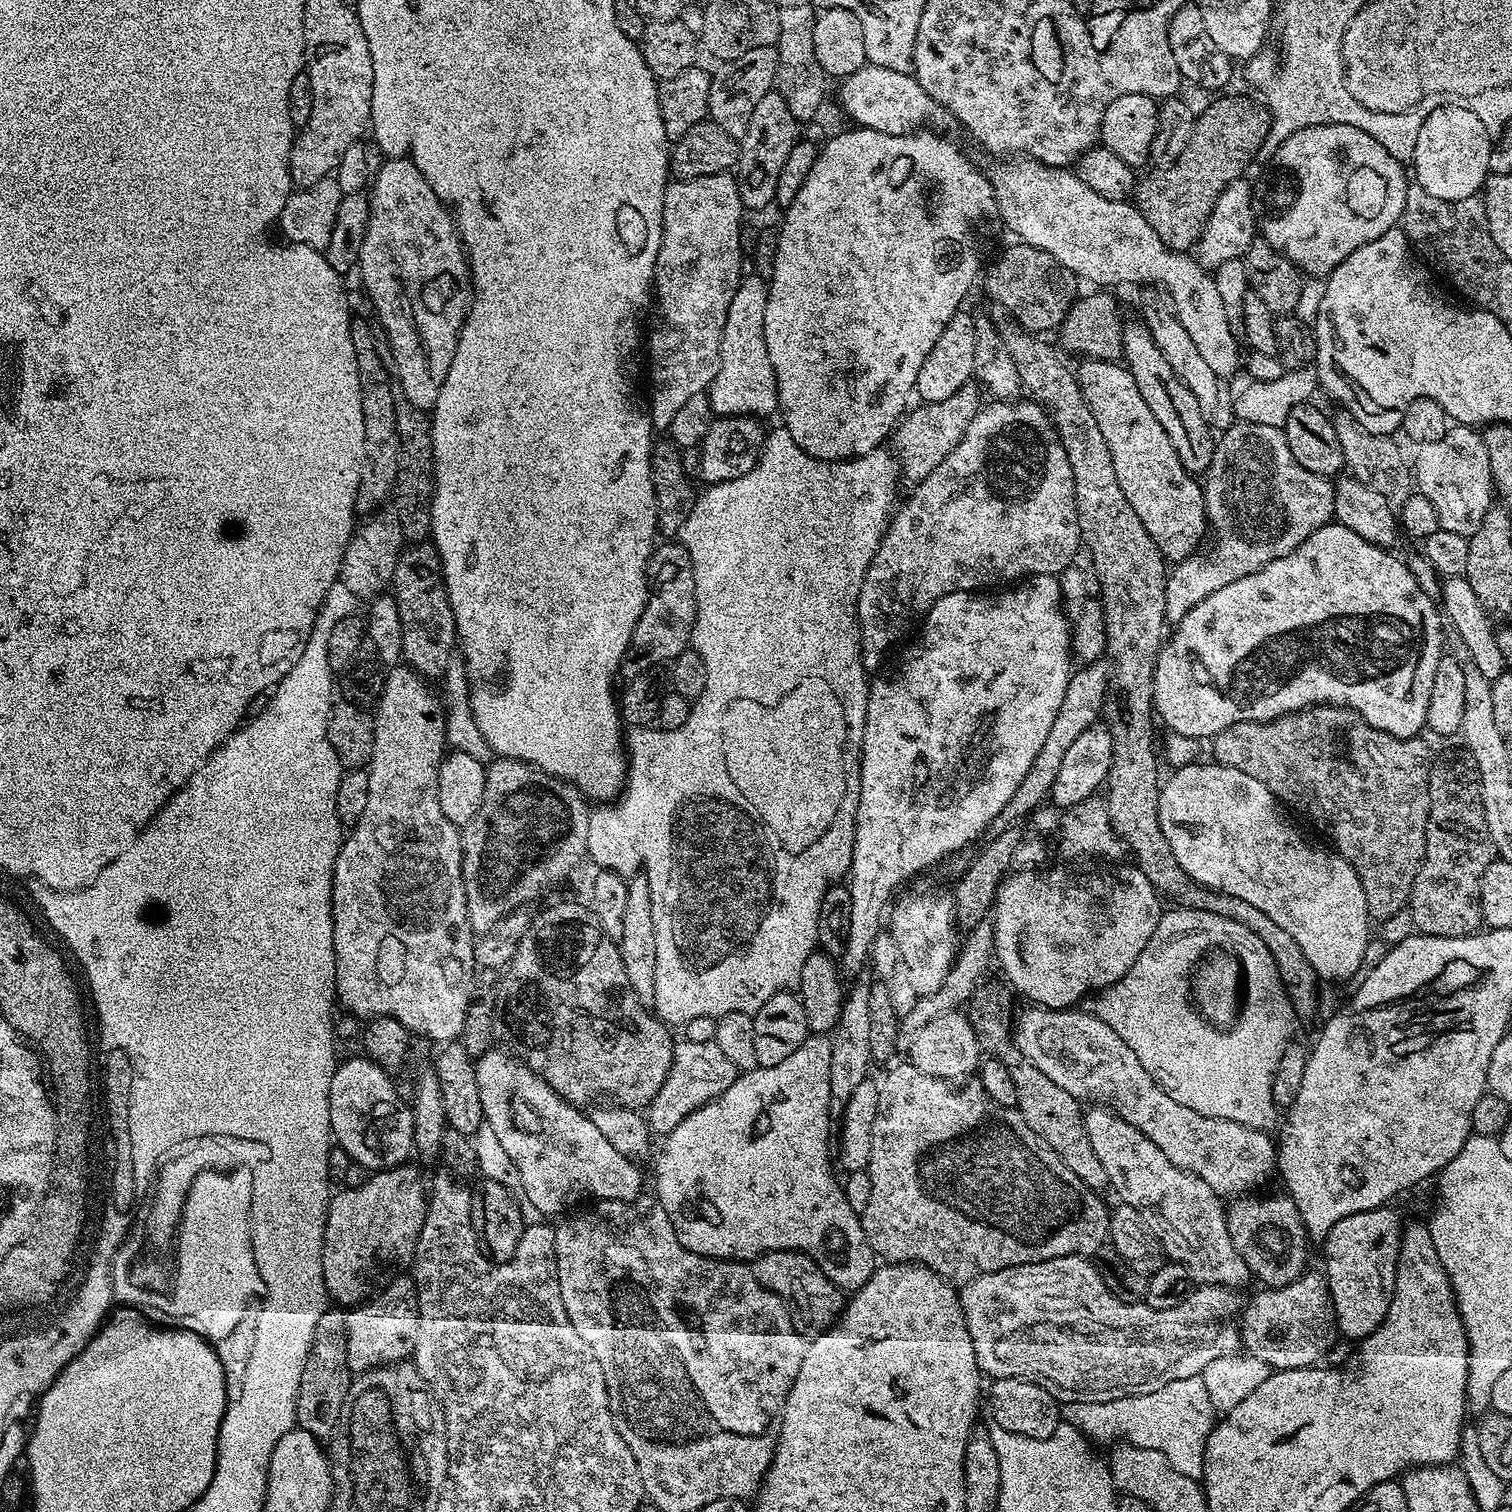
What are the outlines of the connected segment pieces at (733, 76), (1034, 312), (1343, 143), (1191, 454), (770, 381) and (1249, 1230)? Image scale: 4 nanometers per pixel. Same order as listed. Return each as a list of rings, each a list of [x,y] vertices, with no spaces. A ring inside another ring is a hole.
[[[758,46],[754,50],[746,50],[746,54],[720,66],[710,82],[708,114],[712,123],[726,130],[726,134],[737,138],[744,136],[746,126],[750,126],[750,114],[754,114],[754,106],[758,106],[759,100],[773,91],[777,70],[778,54],[773,46]]]
[[[1023,242],[1013,243],[1013,248],[1008,248],[992,265],[987,265],[986,271],[982,276],[984,288],[988,291],[988,296],[1000,308],[1005,308],[1007,315],[1015,320],[1025,331],[1033,334],[1048,334],[1051,330],[1059,329],[1064,323],[1064,315],[1067,314],[1072,306],[1072,301],[1077,299],[1076,284],[1078,278],[1070,270],[1066,270],[1046,250],[1038,250],[1034,246]]]
[[[1323,124],[1310,126],[1306,130],[1298,130],[1290,134],[1282,142],[1284,160],[1300,172],[1300,180],[1304,180],[1304,188],[1300,188],[1300,200],[1296,200],[1296,208],[1284,216],[1284,220],[1276,220],[1263,239],[1273,244],[1290,262],[1294,262],[1301,273],[1312,278],[1324,278],[1332,272],[1354,250],[1366,246],[1366,242],[1374,242],[1386,234],[1386,230],[1397,227],[1401,223],[1410,176],[1404,173],[1405,165],[1395,160],[1366,130],[1358,130],[1358,126],[1342,126],[1341,124]]]
[[[1125,323],[1124,333],[1122,334],[1124,346],[1123,363],[1128,372],[1138,385],[1138,390],[1142,393],[1142,399],[1146,406],[1150,406],[1154,418],[1158,418],[1162,430],[1166,430],[1174,450],[1178,450],[1178,458],[1182,458],[1182,466],[1190,473],[1207,473],[1210,462],[1214,458],[1216,440],[1212,436],[1212,428],[1208,425],[1206,410],[1190,394],[1188,387],[1170,370],[1170,362],[1166,360],[1166,354],[1154,340],[1147,323],[1132,324]]]
[[[755,274],[745,275],[734,292],[727,311],[726,329],[723,330],[719,372],[707,393],[713,413],[719,417],[753,415],[765,418],[779,409],[777,378],[770,356],[766,354],[764,328],[767,297],[767,281]]]
[[[1245,1194],[1227,1205],[1230,1242],[1234,1242],[1234,1250],[1242,1254],[1249,1273],[1255,1279],[1257,1276],[1262,1282],[1261,1285],[1281,1288],[1304,1275],[1310,1237],[1304,1230],[1298,1206],[1294,1206],[1287,1194],[1260,1195],[1264,1194]]]

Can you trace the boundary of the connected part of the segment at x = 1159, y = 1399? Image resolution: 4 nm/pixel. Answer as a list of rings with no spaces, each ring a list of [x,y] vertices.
[[[1199,1375],[1190,1378],[1178,1378],[1174,1382],[1166,1382],[1166,1386],[1162,1386],[1150,1394],[1127,1396],[1105,1404],[1102,1402],[1065,1404],[1062,1408],[1062,1420],[1063,1423],[1074,1425],[1082,1435],[1087,1436],[1093,1442],[1116,1439],[1116,1442],[1127,1442],[1139,1448],[1158,1450],[1162,1454],[1166,1454],[1170,1466],[1174,1466],[1174,1470],[1178,1470],[1178,1474],[1186,1474],[1186,1478],[1200,1480],[1204,1474],[1206,1442],[1217,1423],[1218,1413],[1212,1407],[1210,1394],[1206,1394],[1206,1382],[1202,1382]]]

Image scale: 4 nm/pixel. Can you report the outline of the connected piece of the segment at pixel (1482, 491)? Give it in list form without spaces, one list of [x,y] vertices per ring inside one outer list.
[[[1456,424],[1445,437],[1419,445],[1416,452],[1416,462],[1412,464],[1414,484],[1433,503],[1440,527],[1454,534],[1472,536],[1492,507],[1495,495],[1483,435],[1471,425]]]

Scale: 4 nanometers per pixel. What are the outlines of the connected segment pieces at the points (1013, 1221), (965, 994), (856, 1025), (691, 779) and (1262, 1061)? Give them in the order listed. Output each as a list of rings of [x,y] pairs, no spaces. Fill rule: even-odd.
[[[911,1062],[903,1063],[893,1063],[893,1068],[878,1080],[878,1114],[874,1114],[874,1138],[870,1145],[870,1162],[866,1169],[870,1174],[870,1203],[864,1212],[859,1213],[866,1242],[881,1261],[890,1264],[919,1262],[937,1272],[943,1280],[963,1286],[976,1276],[997,1272],[1010,1266],[1041,1264],[1050,1258],[1067,1256],[1092,1258],[1105,1247],[1110,1236],[1110,1208],[1109,1205],[1104,1205],[1104,1200],[1100,1197],[1103,1195],[1097,1189],[1088,1188],[1086,1182],[1082,1182],[1082,1178],[1078,1178],[1078,1174],[1074,1174],[1074,1170],[1070,1170],[1058,1158],[1058,1154],[1054,1154],[1050,1145],[1040,1140],[1038,1134],[1030,1130],[1030,1126],[1026,1126],[1019,1108],[998,1106],[998,1102],[994,1102],[994,1098],[986,1094],[979,1079],[972,1078],[953,1087],[949,1081],[922,1074],[922,1070],[918,1070]]]
[[[990,922],[976,924],[967,933],[968,941],[963,941],[961,948],[957,951],[952,968],[947,972],[946,979],[942,986],[934,992],[919,996],[916,999],[913,1009],[902,1016],[898,1022],[898,1032],[901,1037],[910,1038],[921,1031],[927,1023],[934,1021],[941,1014],[959,1011],[965,1007],[973,994],[983,985],[983,980],[995,961],[995,940],[993,926]]]
[[[867,983],[856,984],[847,989],[840,1017],[830,1033],[829,1117],[838,1118],[843,1114],[858,1082],[869,1079],[868,1067],[873,1064],[870,1054],[870,987]]]
[[[780,426],[780,427],[777,427],[777,432],[772,432],[772,431],[769,431],[769,432],[768,432],[768,433],[767,433],[767,435],[765,435],[765,438],[764,438],[764,447],[763,447],[763,448],[761,448],[761,449],[760,449],[760,457],[759,457],[759,458],[758,458],[758,462],[757,462],[757,463],[756,463],[756,465],[755,465],[755,466],[754,466],[754,470],[750,470],[750,474],[746,474],[746,475],[745,475],[745,476],[743,476],[743,477],[742,477],[742,478],[734,478],[734,479],[733,479],[733,480],[731,480],[731,481],[730,481],[730,482],[722,482],[722,483],[721,483],[721,484],[709,484],[709,485],[707,485],[707,487],[705,487],[705,488],[704,488],[704,489],[703,489],[703,490],[704,490],[704,491],[705,491],[705,492],[703,492],[703,491],[701,491],[701,492],[700,492],[700,493],[699,493],[699,495],[697,495],[697,498],[696,498],[696,505],[695,505],[695,506],[693,506],[693,507],[692,507],[692,509],[691,509],[691,510],[690,510],[690,518],[686,518],[686,522],[685,522],[685,523],[684,523],[684,525],[683,525],[683,526],[682,526],[682,530],[681,530],[681,531],[680,531],[680,534],[679,534],[679,537],[678,537],[678,540],[679,540],[679,543],[681,543],[681,544],[683,544],[683,545],[684,545],[684,549],[686,549],[686,550],[687,550],[687,551],[688,551],[688,553],[689,553],[689,554],[690,554],[690,562],[691,562],[691,563],[692,563],[692,569],[693,569],[693,570],[694,570],[694,586],[695,586],[695,587],[696,587],[696,621],[695,621],[695,622],[694,622],[694,630],[693,630],[693,631],[692,631],[692,642],[691,642],[691,645],[690,645],[690,648],[691,648],[691,649],[692,649],[692,650],[693,650],[693,651],[695,651],[695,652],[696,652],[696,653],[698,653],[698,655],[700,655],[700,656],[701,656],[701,658],[702,658],[702,662],[704,662],[704,663],[705,663],[705,668],[706,668],[706,686],[705,686],[705,689],[704,689],[704,690],[702,690],[702,694],[701,694],[701,696],[700,696],[700,697],[698,697],[698,698],[697,698],[697,699],[696,699],[696,700],[694,700],[694,701],[691,701],[691,704],[690,704],[690,707],[689,707],[689,710],[688,710],[688,717],[687,717],[687,718],[686,718],[686,722],[682,722],[682,726],[678,726],[678,730],[655,730],[655,731],[656,731],[656,732],[651,732],[651,731],[652,731],[652,730],[653,730],[653,729],[652,729],[652,728],[651,728],[651,727],[648,727],[648,726],[636,726],[636,727],[633,727],[633,728],[632,728],[632,729],[631,729],[631,731],[629,731],[629,732],[632,732],[632,733],[630,733],[630,734],[629,734],[629,736],[628,736],[628,733],[627,733],[627,736],[626,736],[626,783],[625,783],[625,785],[624,785],[624,787],[623,787],[623,789],[622,789],[622,791],[621,791],[621,793],[620,793],[620,795],[619,795],[619,797],[618,797],[618,805],[619,805],[619,804],[620,804],[620,806],[619,806],[619,807],[618,807],[618,808],[617,808],[617,810],[616,810],[616,813],[614,813],[614,814],[613,814],[613,816],[596,816],[596,815],[593,815],[593,816],[592,816],[592,817],[591,817],[591,821],[592,821],[592,825],[591,825],[591,826],[590,826],[590,834],[589,834],[589,835],[588,835],[588,850],[589,850],[589,853],[592,853],[592,854],[595,854],[595,852],[632,852],[632,853],[630,853],[630,854],[629,854],[629,856],[628,856],[628,860],[629,860],[629,862],[630,862],[630,863],[632,863],[632,864],[644,864],[644,868],[642,868],[642,872],[643,872],[643,875],[645,875],[645,876],[647,876],[647,877],[648,877],[648,882],[649,882],[649,884],[650,884],[650,902],[651,902],[651,903],[652,903],[652,917],[653,917],[653,918],[654,918],[654,946],[655,946],[655,947],[656,947],[656,973],[655,973],[655,974],[654,974],[654,994],[653,994],[653,995],[652,995],[652,998],[651,998],[651,1001],[650,1001],[650,1004],[651,1004],[651,1007],[652,1007],[652,1008],[653,1008],[653,1009],[654,1009],[654,1012],[655,1012],[655,1015],[657,1015],[657,1016],[659,1016],[659,1017],[660,1017],[660,1019],[661,1019],[661,1020],[663,1020],[663,1021],[664,1021],[664,1023],[665,1023],[665,1024],[667,1024],[667,1025],[669,1025],[669,1026],[675,1026],[675,1024],[677,1024],[677,1026],[683,1026],[683,1025],[684,1025],[684,1024],[686,1024],[686,1023],[688,1023],[688,1022],[690,1022],[690,1020],[691,1020],[691,1019],[692,1019],[692,1018],[706,1018],[706,1017],[707,1017],[707,1016],[712,1016],[712,1017],[715,1017],[715,1018],[719,1018],[719,1017],[721,1017],[721,1016],[725,1016],[725,1015],[726,1015],[726,1014],[730,1014],[730,1013],[731,1013],[731,1012],[746,1012],[746,1013],[749,1013],[749,1014],[755,1014],[755,1012],[756,1012],[756,1011],[757,1011],[757,1010],[759,1010],[759,1008],[761,1008],[761,1007],[762,1007],[762,1005],[763,1005],[763,1004],[764,1004],[764,1003],[766,1003],[766,1002],[767,1002],[767,1001],[768,1001],[768,999],[770,999],[770,997],[772,997],[772,996],[773,996],[773,995],[774,995],[774,994],[778,994],[778,993],[779,993],[779,992],[783,992],[783,991],[785,991],[785,990],[788,990],[788,989],[791,989],[791,988],[792,988],[792,987],[793,987],[793,985],[795,985],[795,984],[796,984],[796,983],[797,983],[797,981],[799,981],[799,978],[800,978],[800,975],[801,975],[801,974],[802,974],[802,962],[806,962],[806,958],[810,958],[810,954],[811,954],[811,953],[812,953],[812,952],[814,952],[814,951],[817,951],[817,948],[818,948],[818,945],[817,945],[817,942],[816,942],[816,931],[817,931],[817,930],[818,930],[818,914],[819,914],[819,913],[820,913],[820,907],[821,907],[821,906],[822,906],[822,898],[823,898],[823,897],[824,897],[824,895],[825,895],[825,894],[826,894],[826,890],[827,890],[827,889],[828,889],[828,888],[830,888],[830,887],[832,887],[832,885],[833,885],[833,884],[835,884],[835,883],[837,883],[837,882],[840,882],[840,881],[843,881],[843,880],[844,880],[844,879],[845,879],[845,877],[847,877],[847,875],[848,875],[848,869],[849,869],[849,868],[851,868],[851,866],[852,866],[852,851],[853,851],[853,850],[854,850],[854,830],[855,830],[855,829],[856,829],[856,811],[857,811],[857,810],[858,810],[858,794],[859,794],[859,793],[860,793],[860,747],[861,747],[861,746],[862,746],[862,734],[863,734],[863,733],[864,733],[864,719],[865,719],[865,718],[866,718],[866,706],[867,706],[867,705],[868,705],[868,689],[869,689],[869,687],[870,687],[870,680],[869,680],[869,677],[867,677],[867,678],[866,678],[866,677],[864,677],[864,675],[866,675],[866,669],[865,669],[865,667],[864,667],[864,662],[863,662],[863,660],[861,660],[861,658],[860,658],[860,623],[859,623],[859,622],[857,622],[857,620],[856,620],[856,607],[857,607],[857,606],[858,606],[858,594],[859,594],[859,593],[860,593],[860,591],[861,591],[861,590],[862,590],[862,582],[863,582],[863,581],[864,581],[864,579],[865,579],[865,578],[866,578],[866,570],[867,570],[867,569],[868,569],[868,567],[869,567],[869,566],[870,566],[870,562],[871,562],[871,561],[872,561],[872,559],[873,559],[873,558],[874,558],[874,554],[875,554],[875,553],[876,553],[876,551],[877,551],[877,550],[878,550],[878,546],[879,546],[879,545],[880,545],[880,540],[881,540],[881,539],[882,539],[882,537],[883,537],[883,536],[884,536],[884,534],[885,534],[885,531],[886,531],[886,529],[887,529],[887,527],[888,527],[888,521],[889,521],[889,519],[890,519],[890,513],[891,513],[891,512],[892,512],[892,511],[893,511],[893,508],[894,508],[894,505],[895,505],[895,504],[896,504],[896,503],[897,503],[897,500],[896,500],[896,480],[897,480],[897,481],[899,481],[899,480],[900,480],[900,479],[901,479],[901,474],[900,474],[900,466],[899,466],[899,464],[897,464],[897,463],[896,463],[896,458],[895,458],[895,455],[893,455],[893,453],[892,453],[892,452],[891,452],[891,451],[889,451],[889,449],[888,449],[888,448],[887,448],[887,447],[884,447],[884,446],[881,446],[881,447],[878,447],[878,448],[875,448],[875,449],[874,449],[874,450],[870,450],[870,454],[866,454],[866,455],[865,455],[865,456],[856,456],[856,457],[855,457],[855,458],[854,458],[854,459],[853,459],[853,460],[815,460],[815,459],[814,459],[814,458],[813,458],[813,457],[812,457],[812,456],[811,456],[811,455],[810,455],[810,454],[806,454],[806,452],[805,452],[805,451],[804,451],[804,450],[802,450],[802,448],[801,448],[801,447],[800,447],[800,446],[798,446],[798,444],[797,444],[797,443],[796,443],[796,442],[794,442],[794,438],[790,438],[790,434],[789,434],[789,433],[788,433],[788,432],[787,432],[787,430],[785,430],[785,429],[784,429],[784,427],[782,427],[782,426]]]
[[[1179,906],[1169,909],[1169,912],[1167,909],[1161,915],[1158,930],[1154,930],[1150,942],[1146,942],[1146,950],[1138,954],[1138,962],[1130,966],[1122,979],[1103,989],[1093,999],[1097,1000],[1090,1004],[1091,1011],[1102,1018],[1102,1022],[1106,1022],[1106,1026],[1110,1026],[1110,1030],[1114,1030],[1114,1034],[1118,1034],[1118,1038],[1130,1046],[1130,1050],[1134,1050],[1138,1062],[1146,1066],[1148,1073],[1166,1089],[1174,1102],[1182,1102],[1182,1106],[1190,1106],[1190,1110],[1198,1110],[1198,1114],[1226,1118],[1230,1122],[1250,1126],[1253,1130],[1271,1129],[1271,1124],[1277,1123],[1278,1112],[1278,1105],[1272,1099],[1272,1083],[1282,1054],[1288,1044],[1293,1043],[1295,1036],[1292,1035],[1298,1027],[1296,1012],[1282,986],[1278,966],[1274,966],[1274,958],[1270,958],[1270,950],[1266,950],[1258,934],[1250,934],[1246,926],[1206,910]],[[1208,944],[1232,944],[1246,985],[1242,1011],[1227,1030],[1209,1024],[1200,1015],[1193,1000],[1194,973],[1201,963],[1200,955],[1207,950]]]

